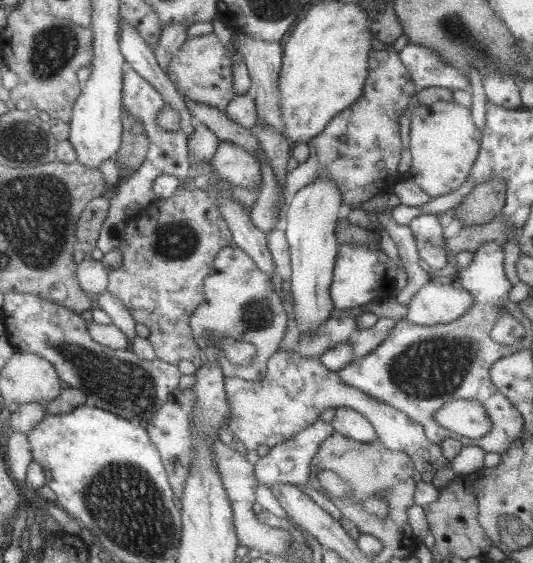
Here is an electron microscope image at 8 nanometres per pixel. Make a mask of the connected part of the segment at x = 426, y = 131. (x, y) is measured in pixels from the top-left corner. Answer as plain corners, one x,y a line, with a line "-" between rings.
452,100
451,102
436,102
428,106
418,105
411,111
408,140
411,162
409,169
402,175
402,179
409,179
431,198
452,193
462,186
477,157
482,133
475,127
470,111
466,108

